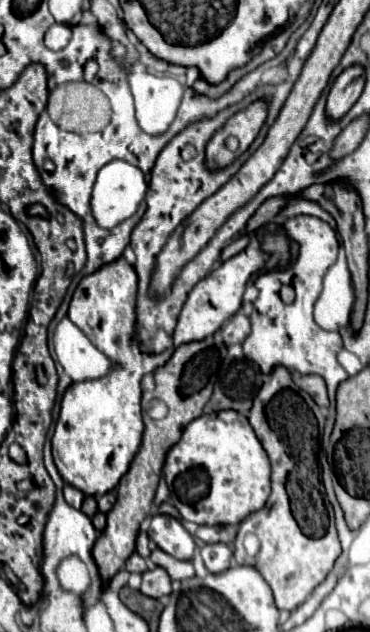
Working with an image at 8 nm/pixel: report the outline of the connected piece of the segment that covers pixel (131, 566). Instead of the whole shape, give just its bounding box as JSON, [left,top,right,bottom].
[126,553,146,573]

